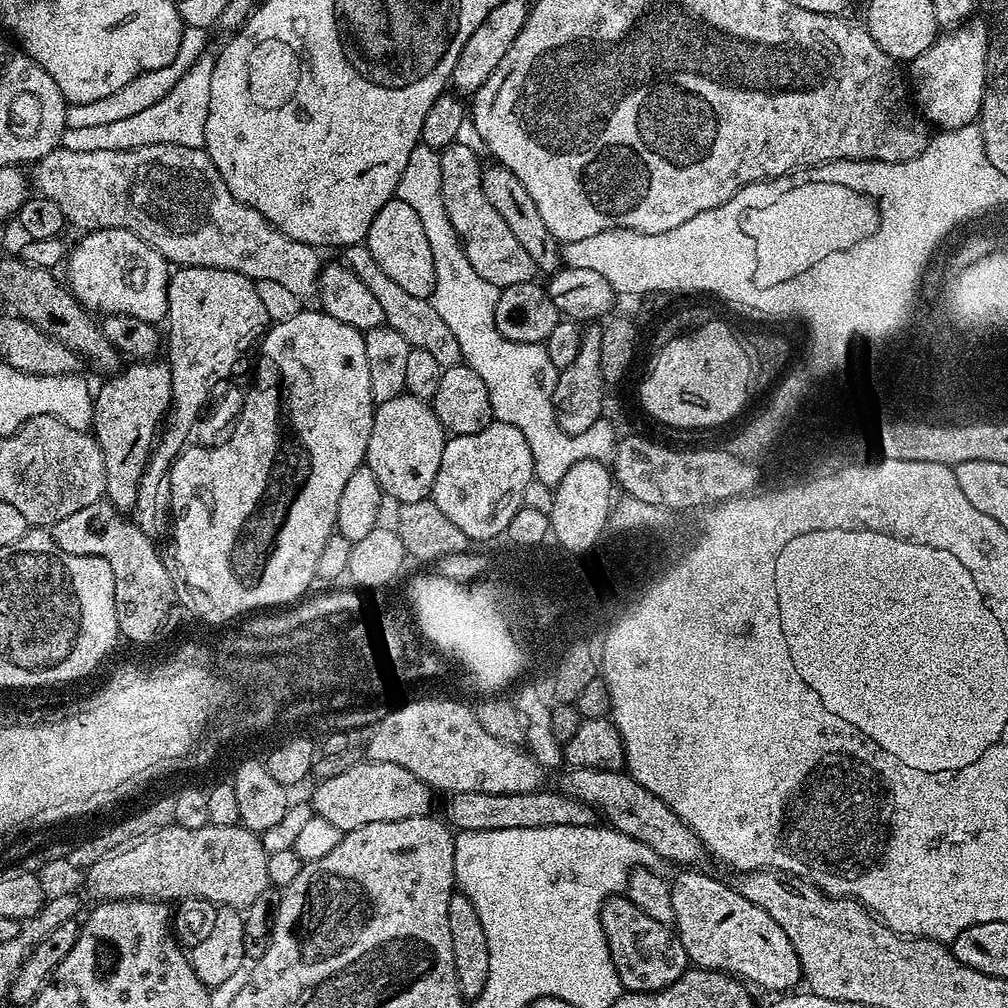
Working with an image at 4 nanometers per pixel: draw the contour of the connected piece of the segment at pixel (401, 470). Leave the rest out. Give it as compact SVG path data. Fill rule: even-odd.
M405 394L375 405L366 466L380 483L381 493L393 496L397 505L429 499L438 466L442 466L445 439L445 430L431 403Z

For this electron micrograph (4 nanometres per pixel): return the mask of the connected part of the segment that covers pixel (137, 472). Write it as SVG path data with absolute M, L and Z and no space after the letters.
M160 358L137 360L121 367L100 389L92 401L92 426L105 462L105 492L109 504L128 514L135 509L138 482L152 457L153 447L162 428L162 421L172 407L172 371Z

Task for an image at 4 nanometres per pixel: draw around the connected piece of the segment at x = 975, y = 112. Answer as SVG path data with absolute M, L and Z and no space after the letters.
M969 19L959 28L941 31L936 41L906 68L910 92L921 116L940 130L961 128L980 115L984 101L984 80L988 77L988 41L990 28L986 23Z

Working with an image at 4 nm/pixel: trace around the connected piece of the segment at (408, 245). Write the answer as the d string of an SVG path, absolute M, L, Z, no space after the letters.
M395 198L386 202L382 210L370 222L370 230L366 241L370 254L402 290L407 290L423 300L429 299L432 287L436 281L434 274L434 258L430 254L430 242L426 242L426 230L422 230L422 221L419 220L414 206L406 206L406 202Z

